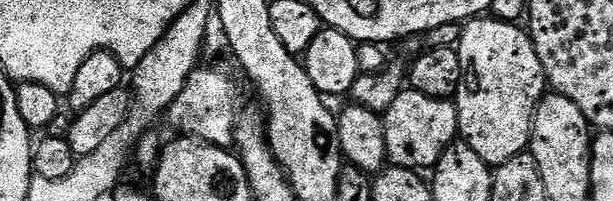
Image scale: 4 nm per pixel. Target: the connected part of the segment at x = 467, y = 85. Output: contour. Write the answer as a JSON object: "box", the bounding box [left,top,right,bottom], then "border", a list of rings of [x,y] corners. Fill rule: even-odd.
{"box":[454,16,546,167],"border":[[[491,16],[473,18],[460,32],[460,59],[462,60],[462,80],[454,99],[458,112],[459,137],[490,167],[506,164],[514,156],[525,153],[532,140],[532,117],[536,105],[546,93],[546,79],[542,60],[534,48],[527,29],[515,22],[500,22]]]}

